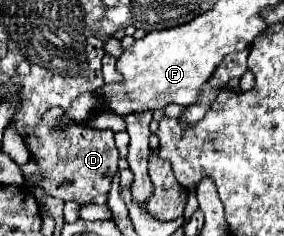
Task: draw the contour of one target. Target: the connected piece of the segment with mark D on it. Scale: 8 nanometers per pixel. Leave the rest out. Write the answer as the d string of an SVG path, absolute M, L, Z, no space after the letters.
M59 106L49 108L41 116L41 122L35 126L35 130L23 138L23 142L31 154L31 160L41 170L43 178L39 180L39 188L43 188L47 196L61 198L63 202L75 200L79 204L89 204L95 196L111 190L119 160L113 132L89 126L69 126L63 134L59 134L57 130L51 130L51 126L55 126L61 116L63 110Z

